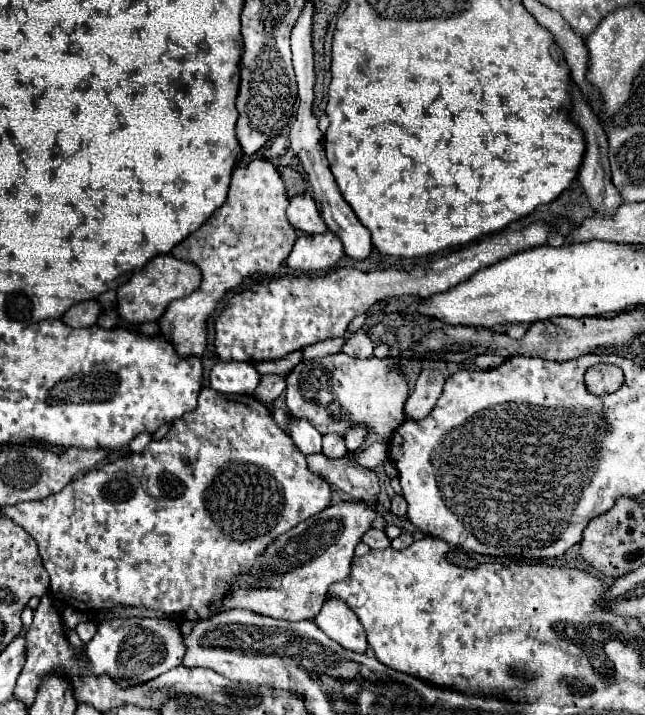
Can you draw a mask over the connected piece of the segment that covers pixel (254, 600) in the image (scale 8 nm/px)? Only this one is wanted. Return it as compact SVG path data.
M365 501L335 503L321 513L309 517L297 527L273 541L261 557L257 557L249 573L237 577L233 589L223 601L223 609L251 609L261 615L287 621L315 619L327 599L331 583L349 575L351 559L363 533L373 527L377 511Z

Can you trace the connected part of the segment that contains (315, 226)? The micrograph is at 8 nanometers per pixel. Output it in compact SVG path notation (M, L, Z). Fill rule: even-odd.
M309 193L293 197L289 201L289 209L287 209L287 217L291 221L291 225L307 234L323 234L327 231L327 225L321 219L317 205L313 201L313 197ZM297 211L297 213L295 213ZM301 225L301 227L299 227Z

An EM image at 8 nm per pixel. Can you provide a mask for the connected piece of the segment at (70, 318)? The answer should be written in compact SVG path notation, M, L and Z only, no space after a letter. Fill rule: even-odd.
M83 301L81 305L73 305L61 319L71 327L91 327L103 313L103 305L95 301Z

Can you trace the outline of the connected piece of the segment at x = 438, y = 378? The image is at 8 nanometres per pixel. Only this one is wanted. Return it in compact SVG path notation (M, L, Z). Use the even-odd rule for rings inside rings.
M425 369L421 371L415 389L411 393L411 397L405 403L405 413L409 419L421 421L425 415L431 413L431 409L435 407L441 389L443 389L443 375L437 369Z

